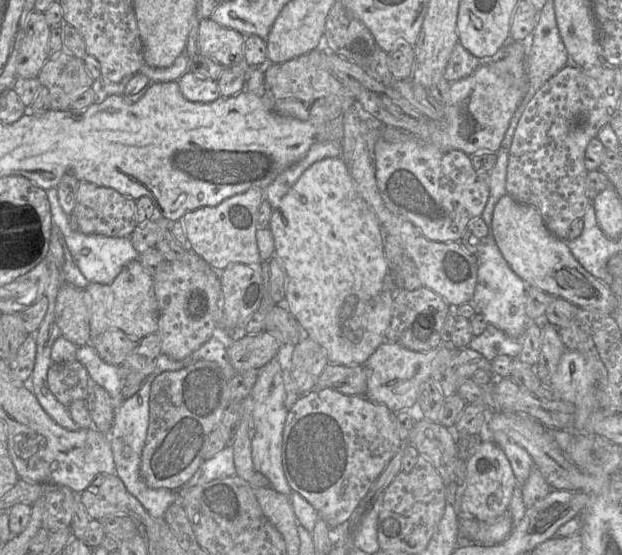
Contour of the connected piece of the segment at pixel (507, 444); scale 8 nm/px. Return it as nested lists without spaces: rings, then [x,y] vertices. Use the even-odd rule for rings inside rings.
[[[484,430],[479,434],[482,442],[493,440],[507,456],[517,484],[521,486],[527,480],[531,469],[534,467],[534,462],[529,453],[521,446],[511,441],[503,432],[490,433]]]

